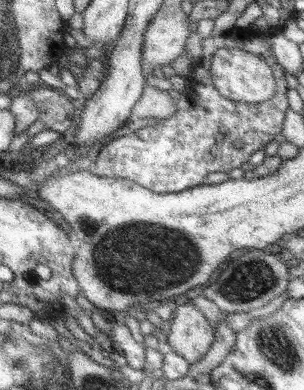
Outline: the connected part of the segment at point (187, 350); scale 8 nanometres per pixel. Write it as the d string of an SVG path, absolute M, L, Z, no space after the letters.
M193 304L176 306L173 324L167 333L167 350L181 354L190 364L198 362L215 341L216 329Z

